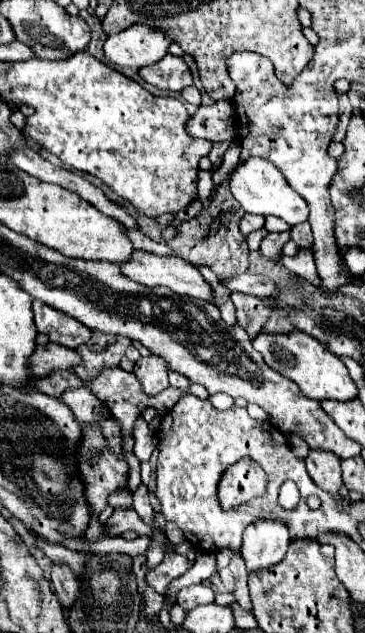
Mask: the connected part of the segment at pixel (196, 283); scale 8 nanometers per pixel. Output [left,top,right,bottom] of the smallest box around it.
[120,251,214,303]

